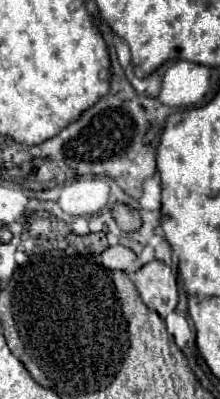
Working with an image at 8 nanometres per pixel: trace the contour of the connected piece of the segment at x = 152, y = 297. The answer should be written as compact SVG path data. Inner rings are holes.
M152 260L138 272L130 274L130 278L136 284L144 304L156 310L162 318L176 308L176 276L164 262Z

